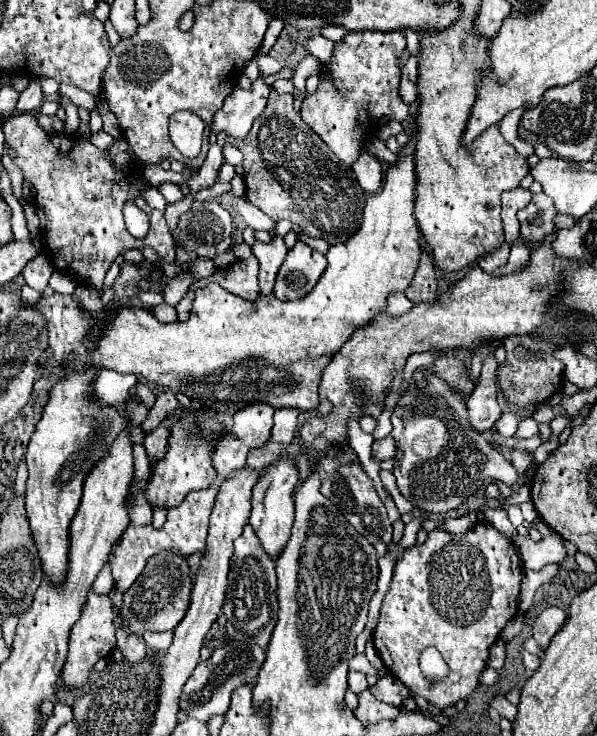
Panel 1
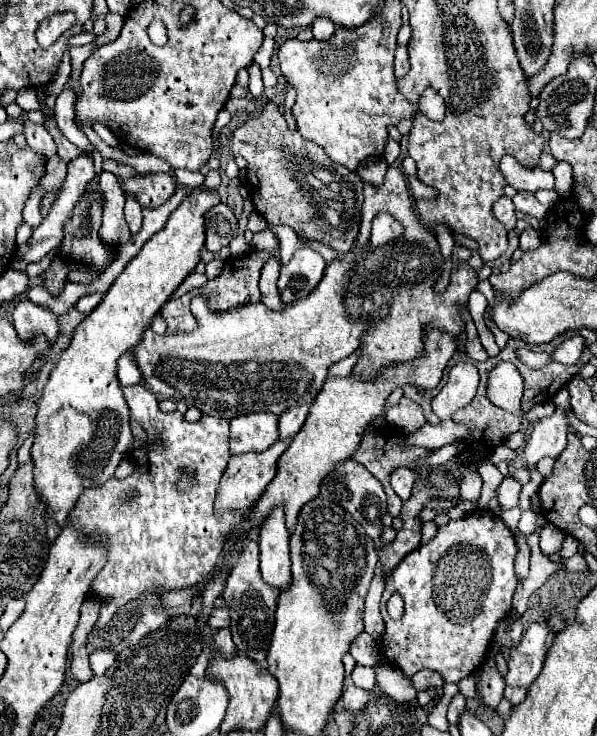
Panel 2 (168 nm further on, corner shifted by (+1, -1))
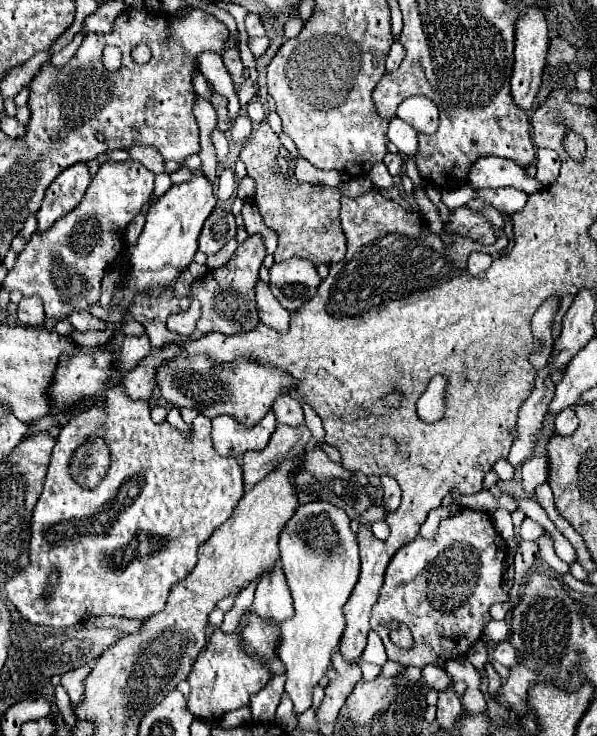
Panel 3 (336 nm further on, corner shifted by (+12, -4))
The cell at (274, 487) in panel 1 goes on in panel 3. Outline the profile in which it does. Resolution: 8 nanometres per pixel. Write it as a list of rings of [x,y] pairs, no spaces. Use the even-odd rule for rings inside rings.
[[[276,564],[270,572],[258,578],[258,588],[256,588],[252,610],[266,622],[274,622],[274,624],[280,624],[292,618],[294,614],[292,596],[290,596],[286,578],[280,570],[280,564]]]

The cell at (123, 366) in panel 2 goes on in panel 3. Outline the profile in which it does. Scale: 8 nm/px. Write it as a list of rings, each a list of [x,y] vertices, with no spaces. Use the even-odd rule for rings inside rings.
[[[146,334],[142,336],[126,336],[120,348],[120,368],[130,370],[136,366],[136,362],[140,362],[144,356],[148,356],[152,350],[150,340]]]

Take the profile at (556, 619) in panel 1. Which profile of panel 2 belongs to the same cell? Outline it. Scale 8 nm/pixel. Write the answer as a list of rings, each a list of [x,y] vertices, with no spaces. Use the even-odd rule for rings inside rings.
[[[547,621],[531,623],[521,643],[511,649],[511,655],[507,659],[509,671],[503,677],[505,685],[529,687],[535,681],[535,677],[541,673],[541,667],[547,655],[547,641],[551,633],[553,629],[547,625]]]

